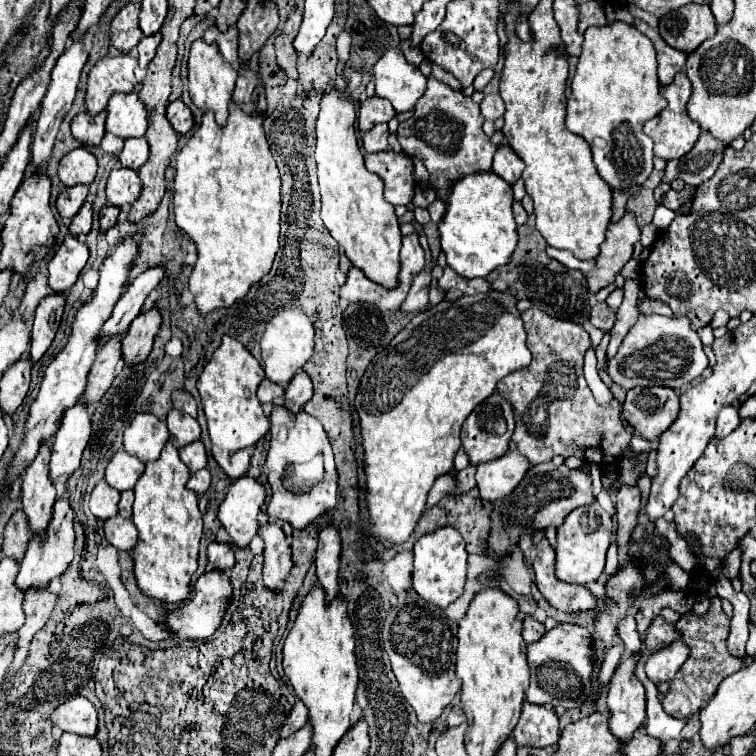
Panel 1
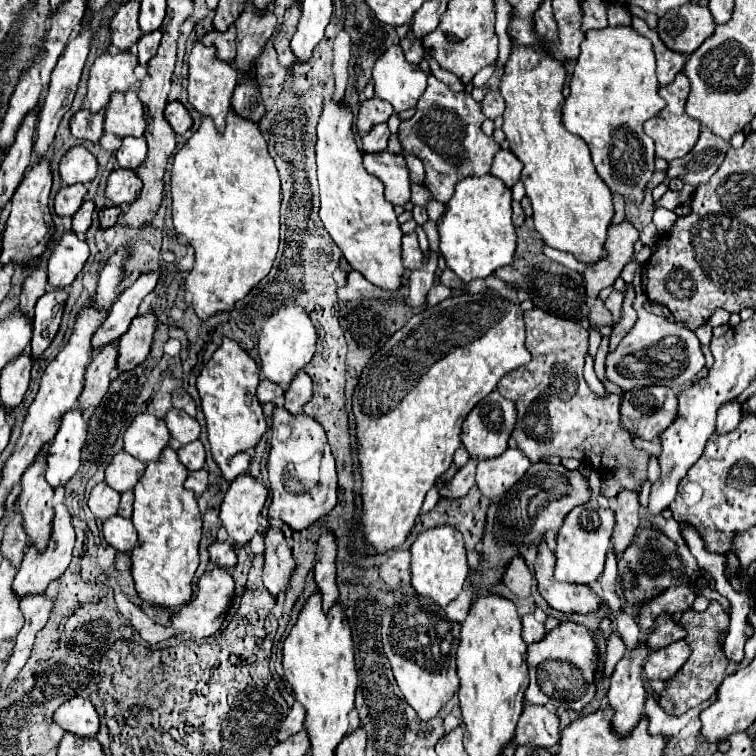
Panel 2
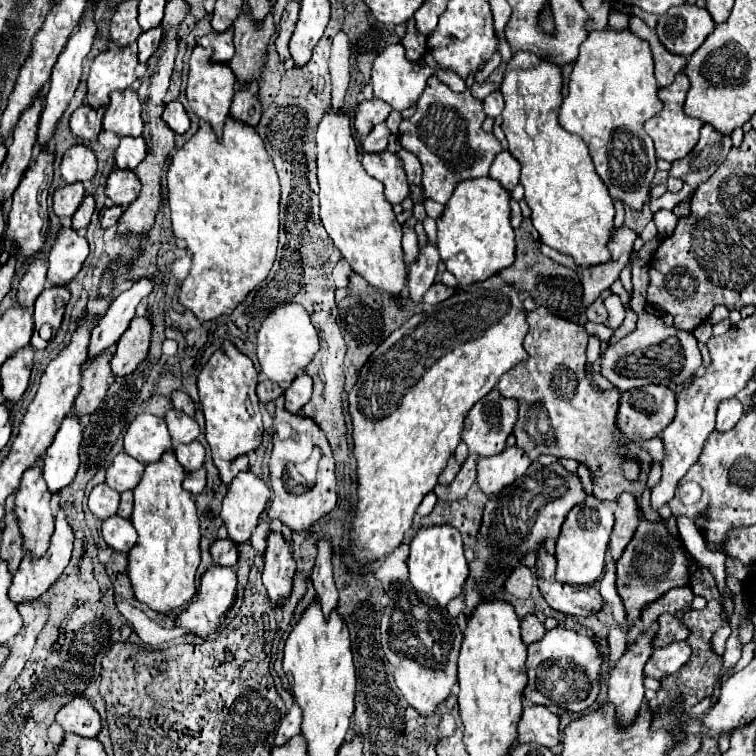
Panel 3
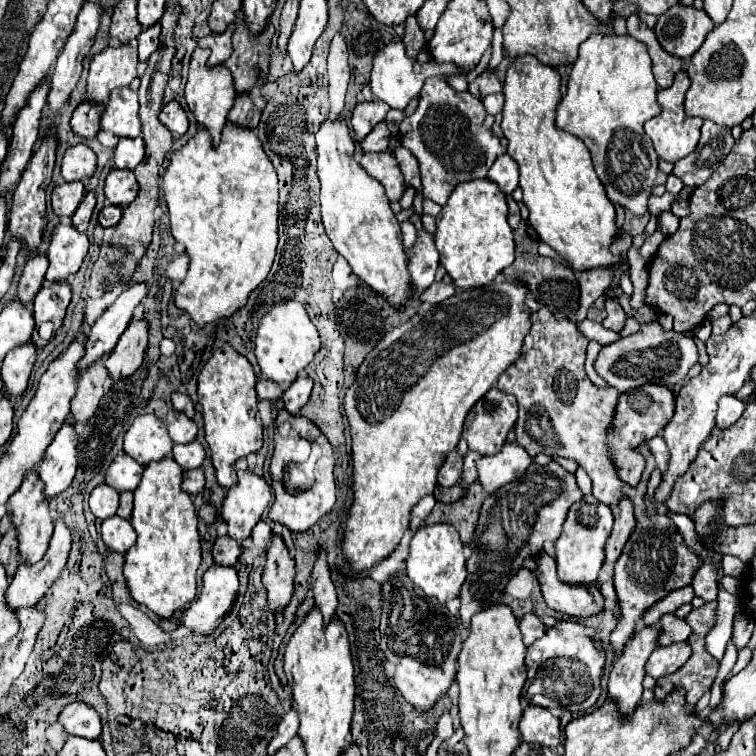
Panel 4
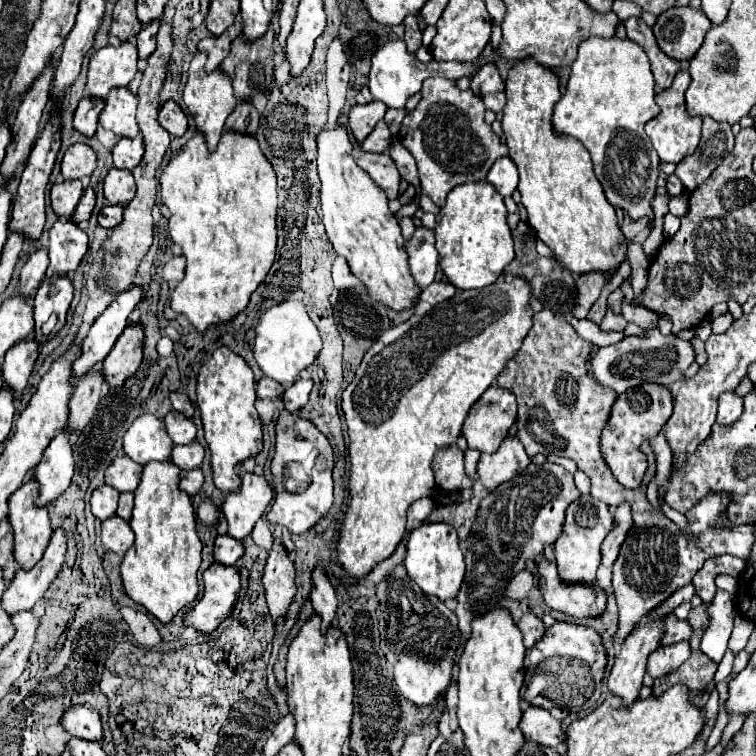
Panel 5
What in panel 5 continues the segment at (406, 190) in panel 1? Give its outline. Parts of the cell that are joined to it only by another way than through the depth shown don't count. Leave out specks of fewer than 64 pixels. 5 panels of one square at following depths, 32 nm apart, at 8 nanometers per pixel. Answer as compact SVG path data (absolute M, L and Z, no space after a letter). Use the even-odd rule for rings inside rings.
M364 152L358 160L358 166L376 182L378 188L386 192L390 200L398 198L398 184L400 184L400 174L392 162L392 158L384 154L368 154Z

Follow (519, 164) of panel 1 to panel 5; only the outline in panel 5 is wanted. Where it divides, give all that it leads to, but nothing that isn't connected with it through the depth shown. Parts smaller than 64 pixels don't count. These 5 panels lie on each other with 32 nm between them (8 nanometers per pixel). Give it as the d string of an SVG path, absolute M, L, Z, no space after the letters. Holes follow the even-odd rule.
M504 156L504 158L496 160L496 164L490 168L486 180L496 190L492 190L492 186L488 182L456 186L456 188L452 188L448 192L446 204L440 208L440 212L436 216L436 250L440 254L438 266L444 272L444 276L448 278L448 282L454 288L458 288L458 290L484 288L484 286L494 284L496 278L504 272L504 268L514 260L514 242L512 242L510 228L506 224L506 206L504 206L504 198L502 196L510 196L516 190L516 186L518 186L516 166L510 162L510 158Z

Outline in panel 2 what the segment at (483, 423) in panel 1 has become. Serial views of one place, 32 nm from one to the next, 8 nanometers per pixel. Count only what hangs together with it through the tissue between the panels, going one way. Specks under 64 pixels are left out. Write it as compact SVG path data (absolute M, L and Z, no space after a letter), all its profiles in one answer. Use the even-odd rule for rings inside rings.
M498 390L490 392L484 400L480 400L472 412L466 416L462 426L462 444L468 454L474 458L494 458L508 448L508 438L516 424L516 406L512 400L506 400Z

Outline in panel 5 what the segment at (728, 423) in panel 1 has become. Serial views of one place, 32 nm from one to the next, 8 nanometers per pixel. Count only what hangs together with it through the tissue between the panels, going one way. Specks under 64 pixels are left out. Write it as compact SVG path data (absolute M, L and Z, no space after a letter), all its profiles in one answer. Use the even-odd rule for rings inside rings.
M724 392L718 398L718 422L732 424L742 414L742 398L736 392Z

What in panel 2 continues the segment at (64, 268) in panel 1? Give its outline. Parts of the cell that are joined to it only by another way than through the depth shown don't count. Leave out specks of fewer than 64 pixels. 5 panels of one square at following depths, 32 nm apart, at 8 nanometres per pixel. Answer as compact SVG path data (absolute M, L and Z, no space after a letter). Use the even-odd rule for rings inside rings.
M72 230L64 232L48 260L48 282L52 288L68 288L84 262L88 260L88 244Z

